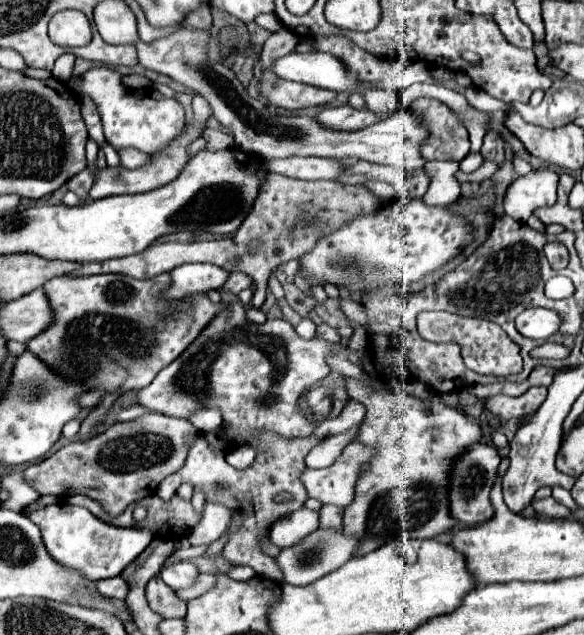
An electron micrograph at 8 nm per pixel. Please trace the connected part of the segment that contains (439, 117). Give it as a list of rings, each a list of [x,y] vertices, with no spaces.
[[[423,98],[411,108],[425,116],[429,128],[429,138],[421,148],[425,160],[463,160],[469,154],[467,130],[443,102]]]

